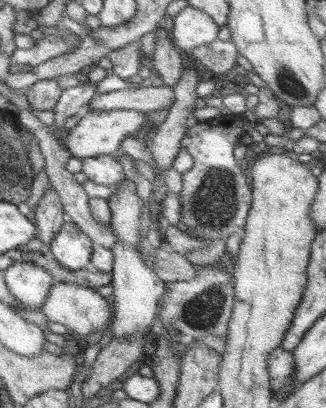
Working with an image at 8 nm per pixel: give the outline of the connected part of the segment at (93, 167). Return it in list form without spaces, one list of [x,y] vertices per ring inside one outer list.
[[[98,155],[82,159],[82,171],[89,181],[110,187],[125,178],[119,159],[114,155]]]

